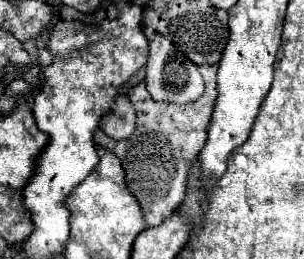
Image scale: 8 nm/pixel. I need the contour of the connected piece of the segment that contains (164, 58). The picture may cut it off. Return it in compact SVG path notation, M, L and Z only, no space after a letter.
M152 36L150 40L150 56L146 64L146 88L156 102L168 102L168 104L192 104L204 94L204 80L198 72L198 66L188 60L186 56L179 54L172 42L158 36Z

